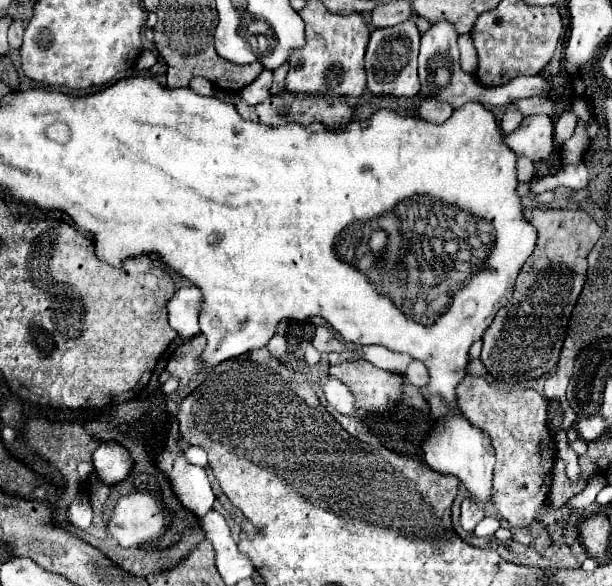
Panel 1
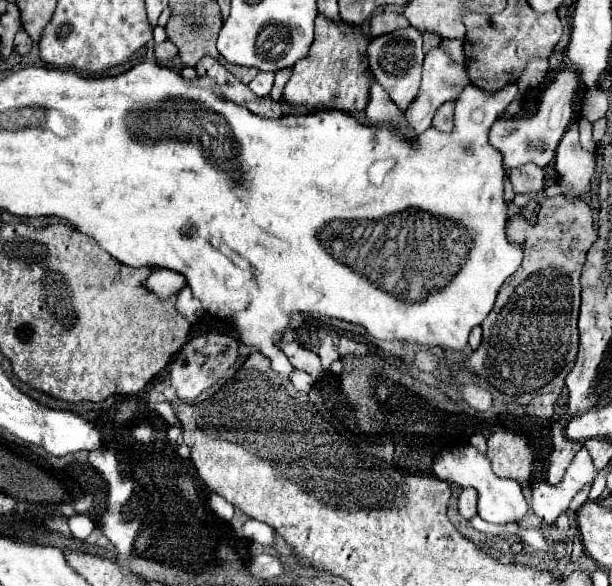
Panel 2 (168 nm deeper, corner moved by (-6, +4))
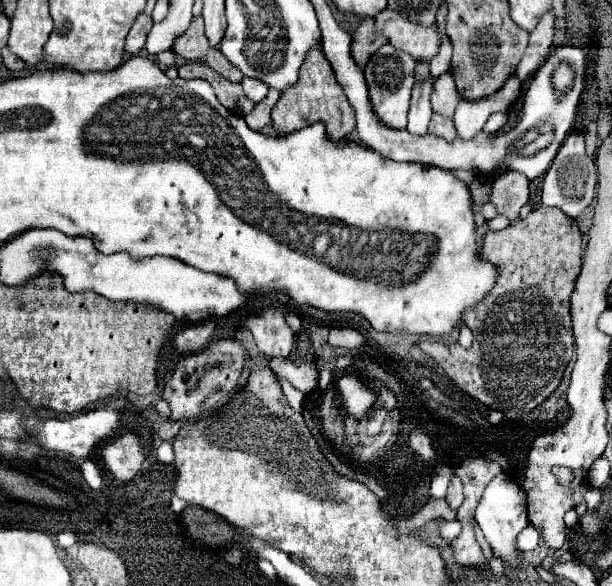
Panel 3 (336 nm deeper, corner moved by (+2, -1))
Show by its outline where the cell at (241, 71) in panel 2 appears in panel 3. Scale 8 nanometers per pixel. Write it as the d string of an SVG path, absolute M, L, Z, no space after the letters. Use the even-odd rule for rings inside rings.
M200 16L192 18L188 30L176 38L172 50L180 54L186 60L202 60L208 66L212 66L220 76L224 76L230 82L240 82L244 76L236 66L232 66L220 50L210 46L206 34L204 34L204 20Z

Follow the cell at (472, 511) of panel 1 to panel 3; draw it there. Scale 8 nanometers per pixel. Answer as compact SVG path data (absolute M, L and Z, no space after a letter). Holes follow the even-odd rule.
M454 476L454 478L450 480L448 494L446 494L446 502L448 502L448 506L450 506L454 512L458 512L458 508L460 508L460 506L462 506L462 502L464 502L464 494L462 494L462 480L460 480L458 476Z

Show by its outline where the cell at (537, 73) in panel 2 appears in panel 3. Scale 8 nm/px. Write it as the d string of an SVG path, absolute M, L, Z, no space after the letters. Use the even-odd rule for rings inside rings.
M550 10L548 14L544 14L540 18L538 26L530 34L530 44L528 44L524 56L518 64L518 70L516 70L516 76L520 78L520 82L528 80L538 70L538 66L542 66L546 56L550 54L552 30L554 30L554 12Z

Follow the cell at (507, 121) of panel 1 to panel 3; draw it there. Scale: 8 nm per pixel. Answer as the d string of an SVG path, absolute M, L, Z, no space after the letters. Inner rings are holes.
M496 112L496 114L492 114L492 116L488 118L488 122L486 122L484 130L494 134L494 132L498 132L504 124L506 124L506 114L504 114L504 112Z

